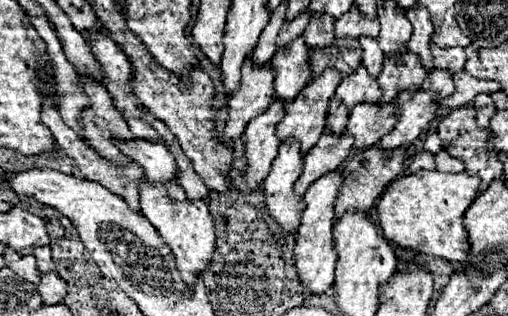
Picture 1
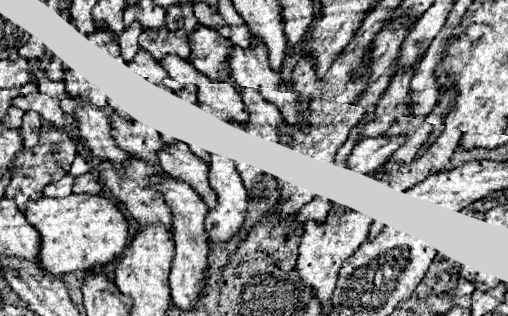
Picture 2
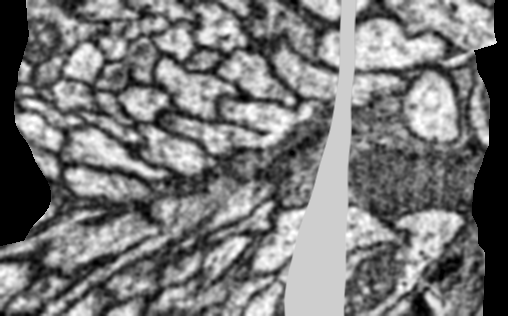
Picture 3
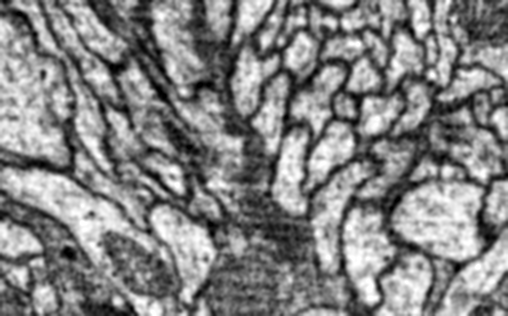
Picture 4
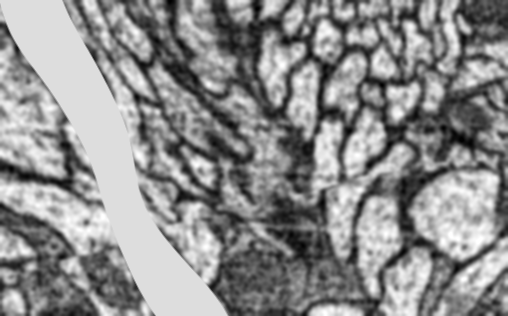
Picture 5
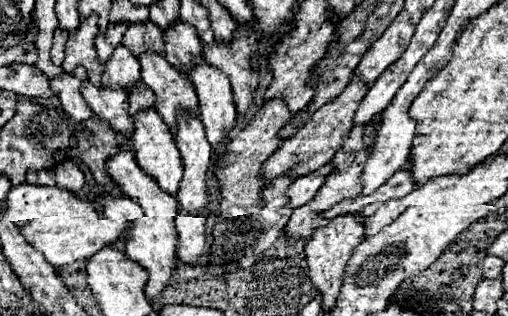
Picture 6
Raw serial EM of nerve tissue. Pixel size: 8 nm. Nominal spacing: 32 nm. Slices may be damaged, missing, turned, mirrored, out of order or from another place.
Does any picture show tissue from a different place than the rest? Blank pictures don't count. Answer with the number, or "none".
none

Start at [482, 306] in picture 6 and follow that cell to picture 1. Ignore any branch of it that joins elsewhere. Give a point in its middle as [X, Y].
[53, 290]

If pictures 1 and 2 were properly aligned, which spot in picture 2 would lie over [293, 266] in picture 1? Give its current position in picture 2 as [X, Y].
[212, 288]

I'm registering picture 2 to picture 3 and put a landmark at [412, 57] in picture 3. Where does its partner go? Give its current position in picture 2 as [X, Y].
[152, 305]

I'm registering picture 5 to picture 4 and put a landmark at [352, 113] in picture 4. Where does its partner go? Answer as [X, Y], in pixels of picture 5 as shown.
[377, 103]

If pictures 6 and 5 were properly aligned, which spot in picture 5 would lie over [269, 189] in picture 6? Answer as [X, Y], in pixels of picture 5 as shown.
[245, 177]

